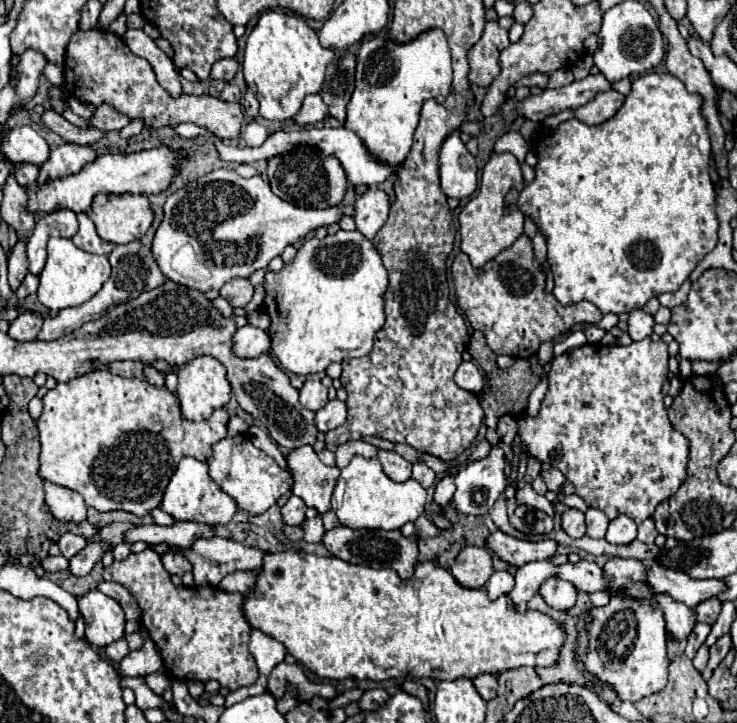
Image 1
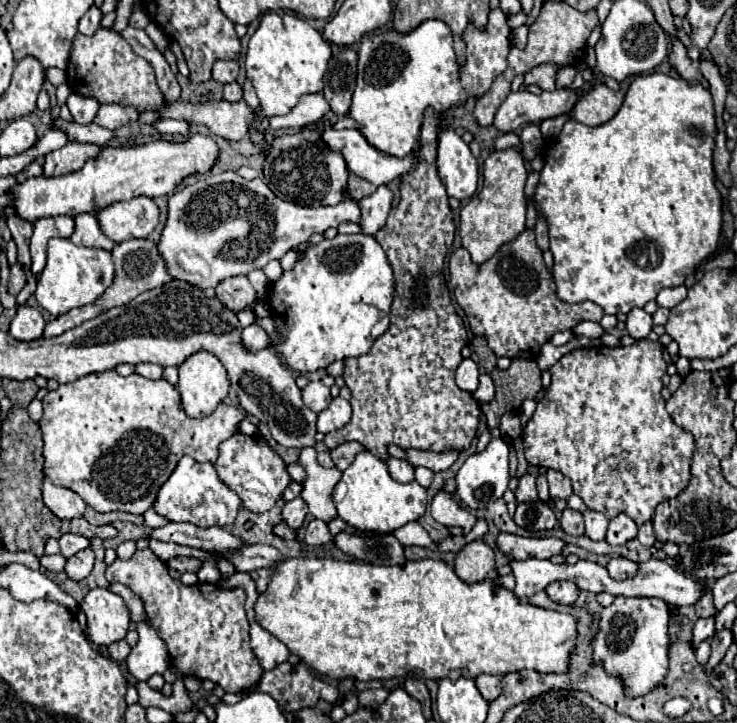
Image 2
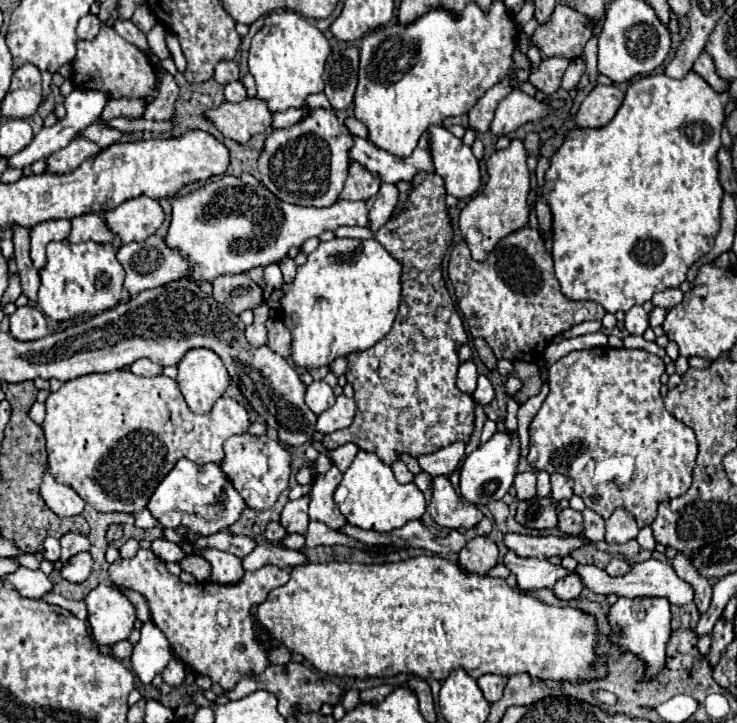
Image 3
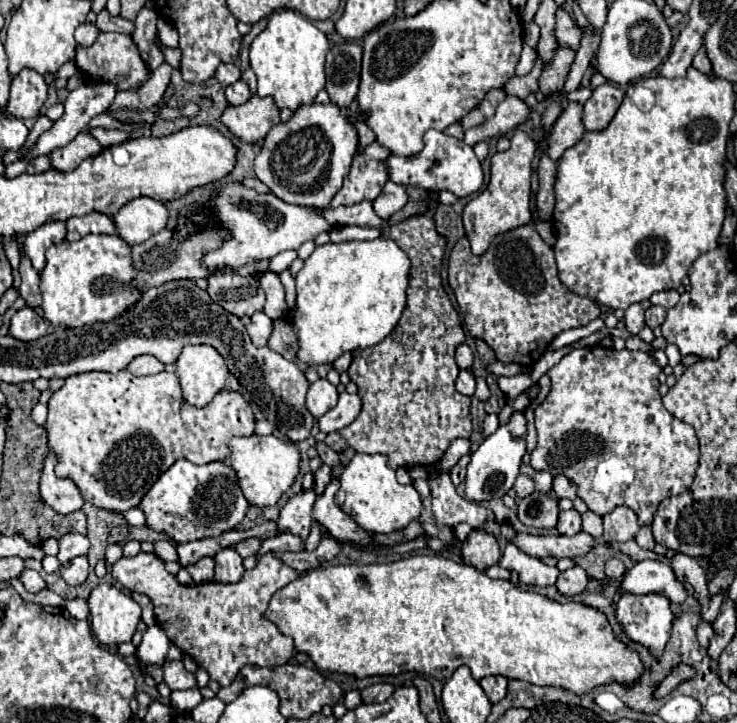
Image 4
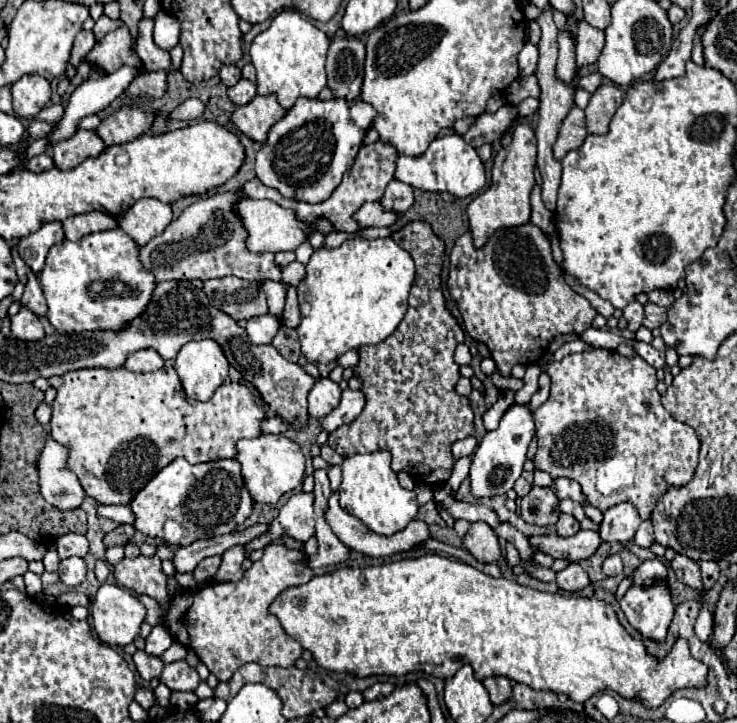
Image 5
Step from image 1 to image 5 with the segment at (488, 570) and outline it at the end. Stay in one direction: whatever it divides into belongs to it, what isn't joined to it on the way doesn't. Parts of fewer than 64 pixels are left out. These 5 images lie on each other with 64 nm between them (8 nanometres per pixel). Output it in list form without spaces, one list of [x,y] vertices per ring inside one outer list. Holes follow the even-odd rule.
[[[474,522],[466,534],[466,538],[462,540],[462,546],[482,564],[490,564],[490,562],[498,562],[502,558],[500,552],[500,544],[498,544],[498,536],[494,534],[494,530],[484,524],[484,522]]]

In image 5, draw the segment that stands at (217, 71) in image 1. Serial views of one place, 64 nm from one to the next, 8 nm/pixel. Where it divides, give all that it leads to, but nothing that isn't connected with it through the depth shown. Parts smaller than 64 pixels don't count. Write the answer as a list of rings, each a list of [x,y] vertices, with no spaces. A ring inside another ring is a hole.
[[[222,66],[220,68],[220,80],[222,80],[222,84],[226,84],[226,86],[234,86],[242,76],[240,76],[240,68],[238,66]]]

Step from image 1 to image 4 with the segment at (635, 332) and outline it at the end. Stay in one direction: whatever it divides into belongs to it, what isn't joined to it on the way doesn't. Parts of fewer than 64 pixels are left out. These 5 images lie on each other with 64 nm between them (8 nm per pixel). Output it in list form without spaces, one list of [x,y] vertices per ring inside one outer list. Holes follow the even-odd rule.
[[[632,304],[628,310],[626,310],[626,316],[624,316],[624,322],[626,322],[626,330],[630,334],[638,334],[646,324],[644,324],[644,308],[640,304]]]

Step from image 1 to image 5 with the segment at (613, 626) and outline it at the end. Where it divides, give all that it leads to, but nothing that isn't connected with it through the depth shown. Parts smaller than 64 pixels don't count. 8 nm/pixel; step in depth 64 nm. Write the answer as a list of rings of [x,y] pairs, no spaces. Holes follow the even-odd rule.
[[[668,584],[654,588],[630,588],[620,600],[620,608],[630,626],[648,640],[664,642],[674,616],[674,604]]]

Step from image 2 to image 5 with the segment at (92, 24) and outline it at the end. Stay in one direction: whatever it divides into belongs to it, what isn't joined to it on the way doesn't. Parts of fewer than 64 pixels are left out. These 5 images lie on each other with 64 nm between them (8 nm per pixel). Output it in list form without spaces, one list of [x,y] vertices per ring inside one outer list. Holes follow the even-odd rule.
[[[80,30],[78,36],[76,36],[76,40],[74,40],[74,48],[72,48],[72,58],[70,58],[70,62],[72,62],[74,66],[78,66],[78,64],[84,60],[86,52],[90,52],[90,48],[92,48],[94,44],[96,44],[94,32],[92,32],[92,30]]]

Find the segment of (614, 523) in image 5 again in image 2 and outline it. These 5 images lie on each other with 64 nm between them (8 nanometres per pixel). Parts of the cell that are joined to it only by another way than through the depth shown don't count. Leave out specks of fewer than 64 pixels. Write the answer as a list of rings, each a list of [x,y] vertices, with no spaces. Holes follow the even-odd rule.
[[[618,514],[616,518],[610,520],[610,526],[608,526],[608,534],[606,534],[606,542],[608,544],[626,544],[628,540],[636,538],[636,524],[632,518],[628,518],[626,514]]]

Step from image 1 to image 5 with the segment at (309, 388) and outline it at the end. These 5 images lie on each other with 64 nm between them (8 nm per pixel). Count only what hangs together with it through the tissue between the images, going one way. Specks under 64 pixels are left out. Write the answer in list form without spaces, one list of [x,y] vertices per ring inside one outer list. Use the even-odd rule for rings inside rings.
[[[320,378],[308,394],[310,416],[324,418],[326,414],[330,414],[338,406],[340,396],[342,396],[342,390],[336,382],[332,382],[330,378]]]

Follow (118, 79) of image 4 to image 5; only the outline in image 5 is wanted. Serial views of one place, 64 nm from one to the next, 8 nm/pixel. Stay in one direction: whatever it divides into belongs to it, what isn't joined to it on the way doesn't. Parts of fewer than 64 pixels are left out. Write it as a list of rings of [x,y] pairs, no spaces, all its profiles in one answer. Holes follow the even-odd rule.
[[[126,26],[106,34],[102,40],[94,44],[94,48],[84,56],[86,62],[104,70],[104,74],[112,74],[122,66],[138,66],[142,68],[142,60],[132,50],[132,38]]]

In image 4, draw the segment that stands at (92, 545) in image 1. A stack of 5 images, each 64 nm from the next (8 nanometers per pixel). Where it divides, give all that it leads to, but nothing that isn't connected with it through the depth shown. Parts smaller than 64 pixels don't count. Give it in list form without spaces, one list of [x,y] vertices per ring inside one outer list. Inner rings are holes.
[[[76,556],[70,562],[62,564],[58,572],[70,586],[78,586],[88,578],[88,558],[86,556]]]

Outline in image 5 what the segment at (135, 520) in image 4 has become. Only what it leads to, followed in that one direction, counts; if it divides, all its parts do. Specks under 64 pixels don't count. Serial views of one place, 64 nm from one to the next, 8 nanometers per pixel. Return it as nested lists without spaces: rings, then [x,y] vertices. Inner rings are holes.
[[[100,504],[100,506],[98,506],[98,512],[100,512],[104,518],[116,520],[116,522],[120,522],[120,524],[134,524],[134,520],[136,520],[132,508],[128,508],[128,506],[104,506],[104,504]]]

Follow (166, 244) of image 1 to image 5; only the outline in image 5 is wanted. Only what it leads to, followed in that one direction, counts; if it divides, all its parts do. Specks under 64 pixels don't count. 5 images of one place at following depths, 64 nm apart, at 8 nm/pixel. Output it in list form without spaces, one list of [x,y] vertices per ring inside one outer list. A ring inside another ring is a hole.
[[[244,196],[234,204],[234,214],[240,218],[246,230],[246,248],[248,252],[254,254],[264,254],[264,252],[276,254],[284,250],[296,250],[314,232],[314,224],[300,220],[292,208],[282,208],[272,200],[254,200],[250,196]],[[366,202],[354,214],[354,220],[364,228],[366,226],[392,226],[396,222],[396,218],[398,218],[398,214],[386,212],[380,206],[380,202]]]

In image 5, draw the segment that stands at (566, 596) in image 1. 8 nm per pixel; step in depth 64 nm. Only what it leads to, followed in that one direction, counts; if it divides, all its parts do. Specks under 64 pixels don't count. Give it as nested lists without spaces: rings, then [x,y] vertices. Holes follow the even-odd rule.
[[[572,562],[568,568],[564,568],[562,572],[558,572],[556,584],[558,584],[560,590],[566,590],[566,592],[578,592],[578,590],[586,588],[586,586],[590,584],[590,580],[588,580],[586,570],[584,570],[580,564]]]

